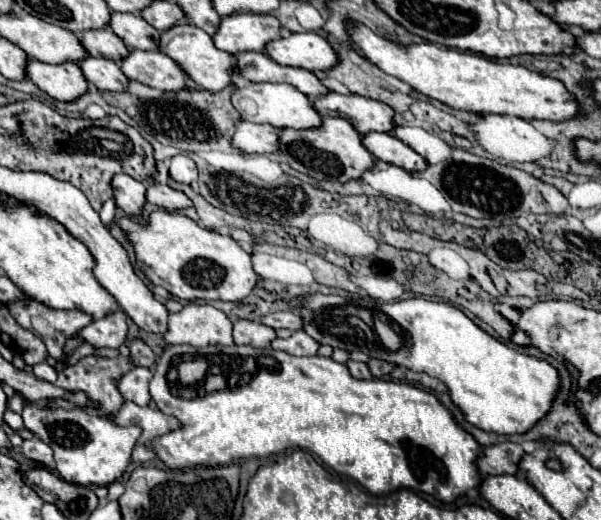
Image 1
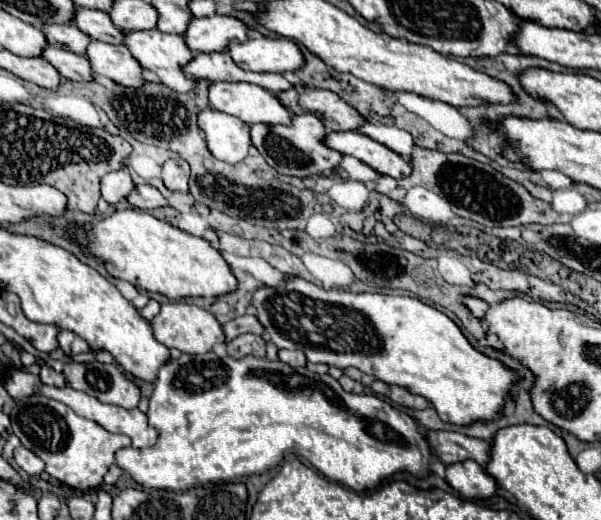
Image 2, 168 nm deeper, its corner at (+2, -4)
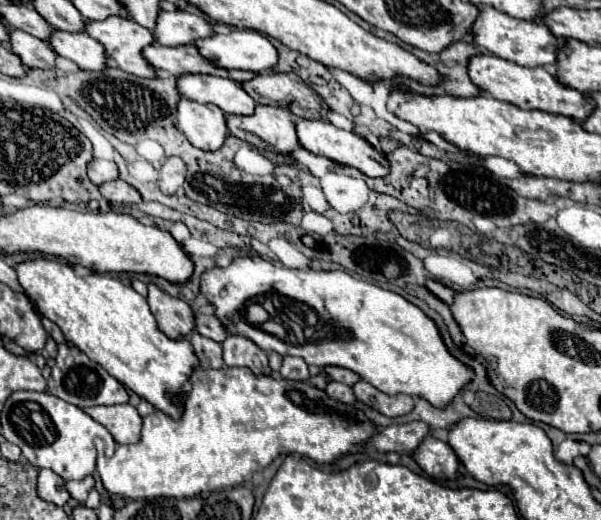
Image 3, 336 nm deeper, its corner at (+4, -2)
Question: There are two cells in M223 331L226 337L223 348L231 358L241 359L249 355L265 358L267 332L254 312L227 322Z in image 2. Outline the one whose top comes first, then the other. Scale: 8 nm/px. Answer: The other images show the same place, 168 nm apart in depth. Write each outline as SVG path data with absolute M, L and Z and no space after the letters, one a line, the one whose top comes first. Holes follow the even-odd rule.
M255 313L246 314L244 316L239 316L239 318L234 318L234 320L227 322L223 325L223 331L226 337L226 343L228 341L240 336L240 334L256 334L267 338L266 328Z
M240 334L225 343L224 350L231 358L241 359L244 356L265 358L268 338L256 334Z

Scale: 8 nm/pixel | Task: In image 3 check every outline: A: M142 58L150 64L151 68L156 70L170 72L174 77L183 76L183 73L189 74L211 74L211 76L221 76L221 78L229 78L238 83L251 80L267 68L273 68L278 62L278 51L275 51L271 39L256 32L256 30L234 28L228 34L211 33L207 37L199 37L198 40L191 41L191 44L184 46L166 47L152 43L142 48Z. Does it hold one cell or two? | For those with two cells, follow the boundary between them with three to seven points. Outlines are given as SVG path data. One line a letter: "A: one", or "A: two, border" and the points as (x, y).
A: two, border (192, 43), (196, 51), (211, 63), (228, 69), (235, 68), (256, 73)

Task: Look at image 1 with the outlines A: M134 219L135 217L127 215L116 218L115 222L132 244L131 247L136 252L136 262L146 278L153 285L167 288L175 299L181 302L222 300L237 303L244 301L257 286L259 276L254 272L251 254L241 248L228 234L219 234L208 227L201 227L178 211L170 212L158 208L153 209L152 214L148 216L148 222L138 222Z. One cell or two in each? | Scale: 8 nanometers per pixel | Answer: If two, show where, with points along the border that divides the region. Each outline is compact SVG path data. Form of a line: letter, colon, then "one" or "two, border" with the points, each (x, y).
A: one

